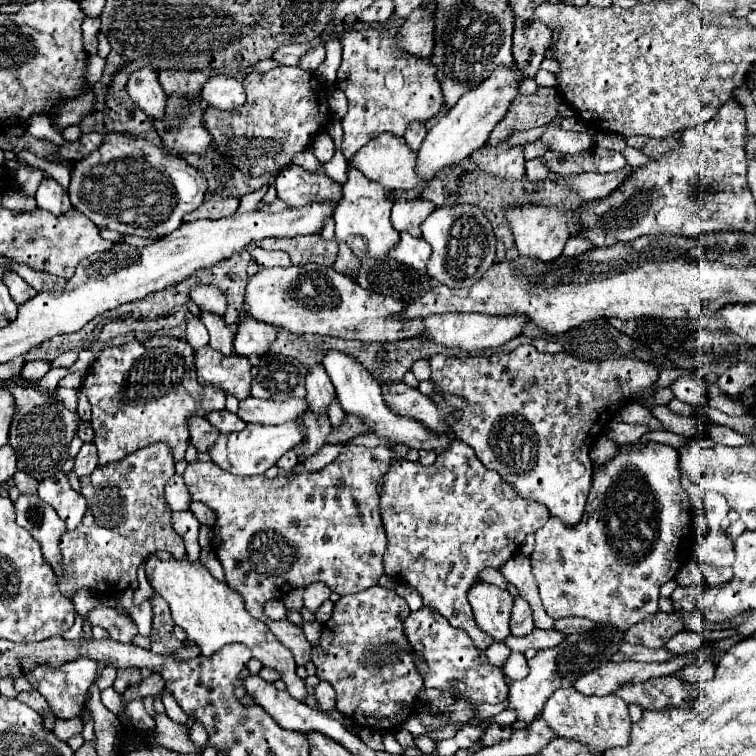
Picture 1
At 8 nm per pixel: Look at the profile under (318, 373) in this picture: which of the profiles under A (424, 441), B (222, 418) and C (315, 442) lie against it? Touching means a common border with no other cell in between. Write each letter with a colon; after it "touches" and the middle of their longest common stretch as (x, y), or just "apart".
A: touches (329, 378)
B: apart
C: touches (315, 415)

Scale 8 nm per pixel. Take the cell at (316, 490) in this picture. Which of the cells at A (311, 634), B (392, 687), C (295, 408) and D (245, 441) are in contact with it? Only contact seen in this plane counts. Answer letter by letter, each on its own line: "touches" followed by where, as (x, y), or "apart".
A: touches (306, 637)
B: touches (359, 590)
C: apart
D: touches (234, 473)

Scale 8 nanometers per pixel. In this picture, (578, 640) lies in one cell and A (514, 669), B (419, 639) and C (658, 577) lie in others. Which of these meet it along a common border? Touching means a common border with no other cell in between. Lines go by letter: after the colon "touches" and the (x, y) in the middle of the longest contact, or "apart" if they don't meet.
A: touches (525, 675)
B: touches (508, 691)
C: touches (610, 625)

